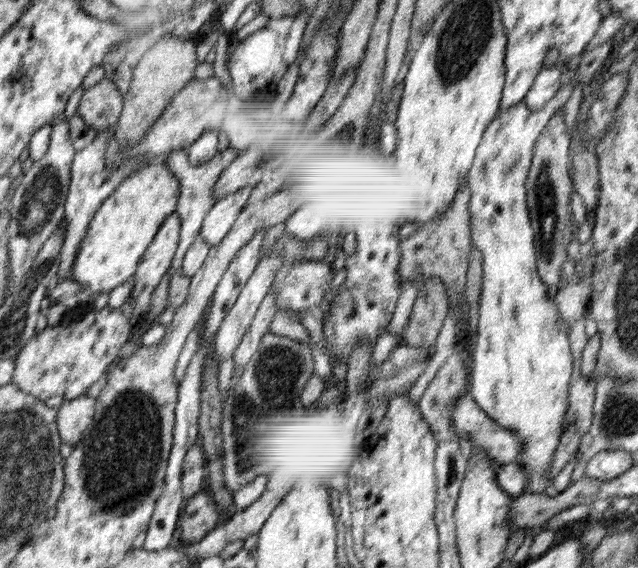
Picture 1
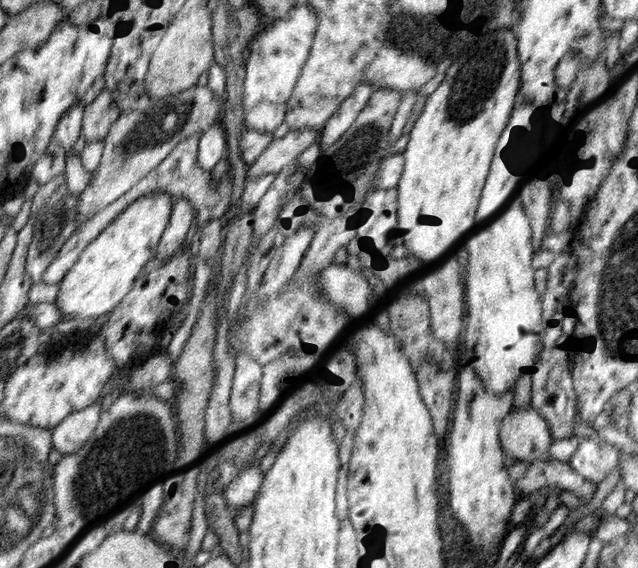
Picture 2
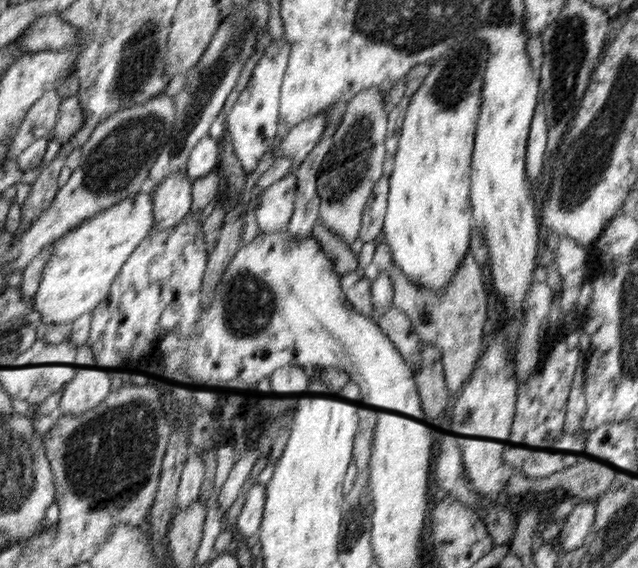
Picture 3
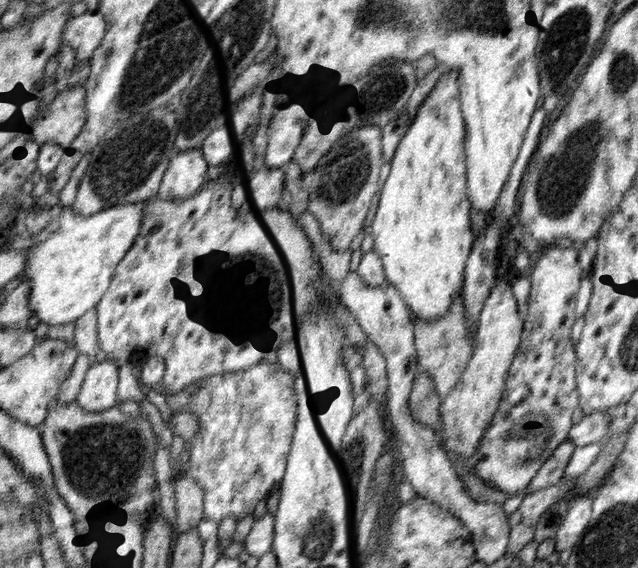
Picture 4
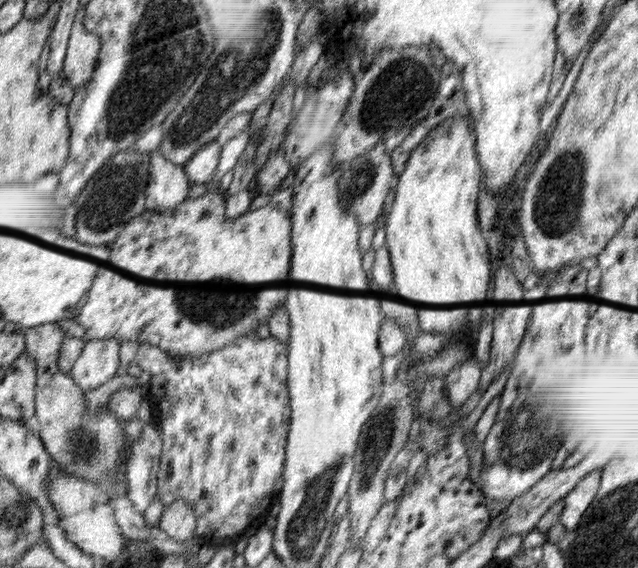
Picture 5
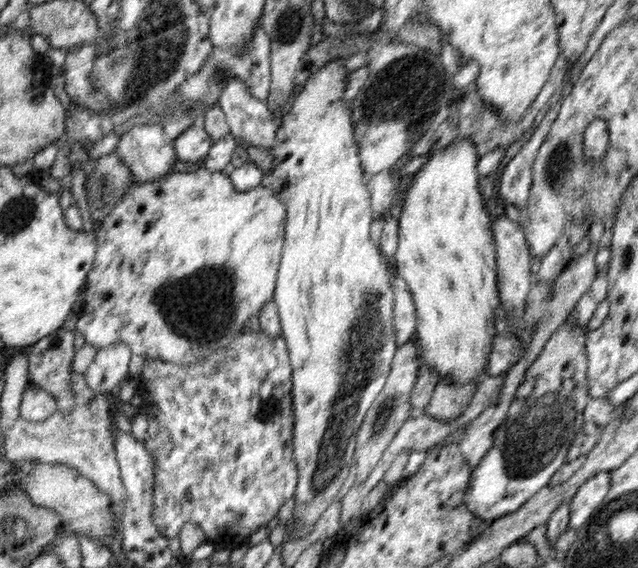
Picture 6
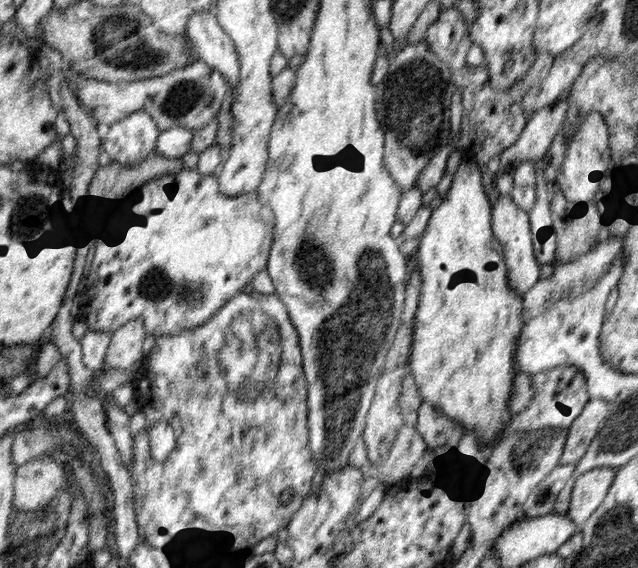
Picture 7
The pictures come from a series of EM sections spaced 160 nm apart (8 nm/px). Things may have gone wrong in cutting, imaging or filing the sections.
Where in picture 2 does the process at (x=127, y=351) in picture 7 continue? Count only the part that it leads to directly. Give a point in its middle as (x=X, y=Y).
(x=77, y=429)

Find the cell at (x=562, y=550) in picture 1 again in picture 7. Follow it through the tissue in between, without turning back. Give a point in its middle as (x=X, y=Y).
(x=590, y=490)

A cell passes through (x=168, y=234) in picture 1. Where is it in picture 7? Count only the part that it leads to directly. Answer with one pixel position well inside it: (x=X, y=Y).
(x=129, y=142)

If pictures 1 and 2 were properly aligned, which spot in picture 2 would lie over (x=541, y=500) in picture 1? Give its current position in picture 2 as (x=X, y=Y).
(x=537, y=503)

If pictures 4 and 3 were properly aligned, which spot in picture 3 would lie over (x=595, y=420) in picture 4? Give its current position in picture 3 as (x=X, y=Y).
(x=599, y=427)

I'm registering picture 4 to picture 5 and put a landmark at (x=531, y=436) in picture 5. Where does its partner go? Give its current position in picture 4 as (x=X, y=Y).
(x=523, y=447)

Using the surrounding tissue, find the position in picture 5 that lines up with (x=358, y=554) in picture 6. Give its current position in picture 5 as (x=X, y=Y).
(x=364, y=554)

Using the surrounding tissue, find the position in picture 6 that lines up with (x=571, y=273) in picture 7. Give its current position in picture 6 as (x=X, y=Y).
(x=567, y=271)

